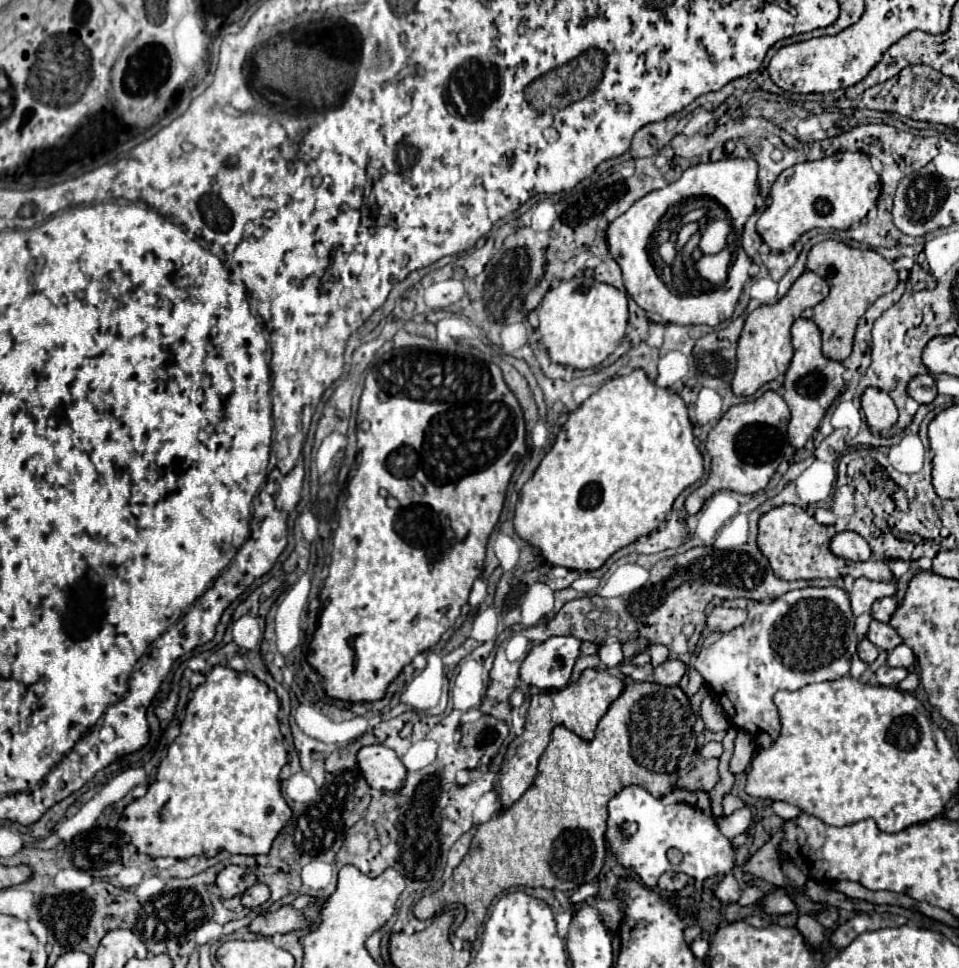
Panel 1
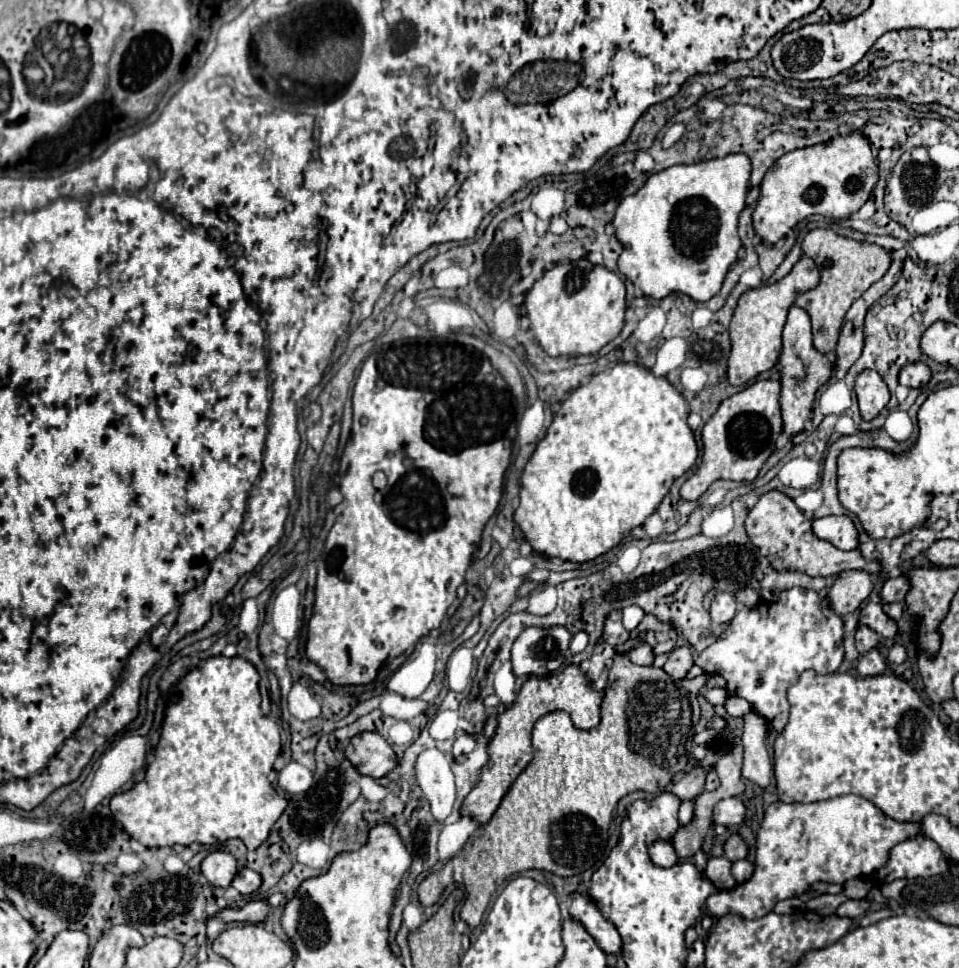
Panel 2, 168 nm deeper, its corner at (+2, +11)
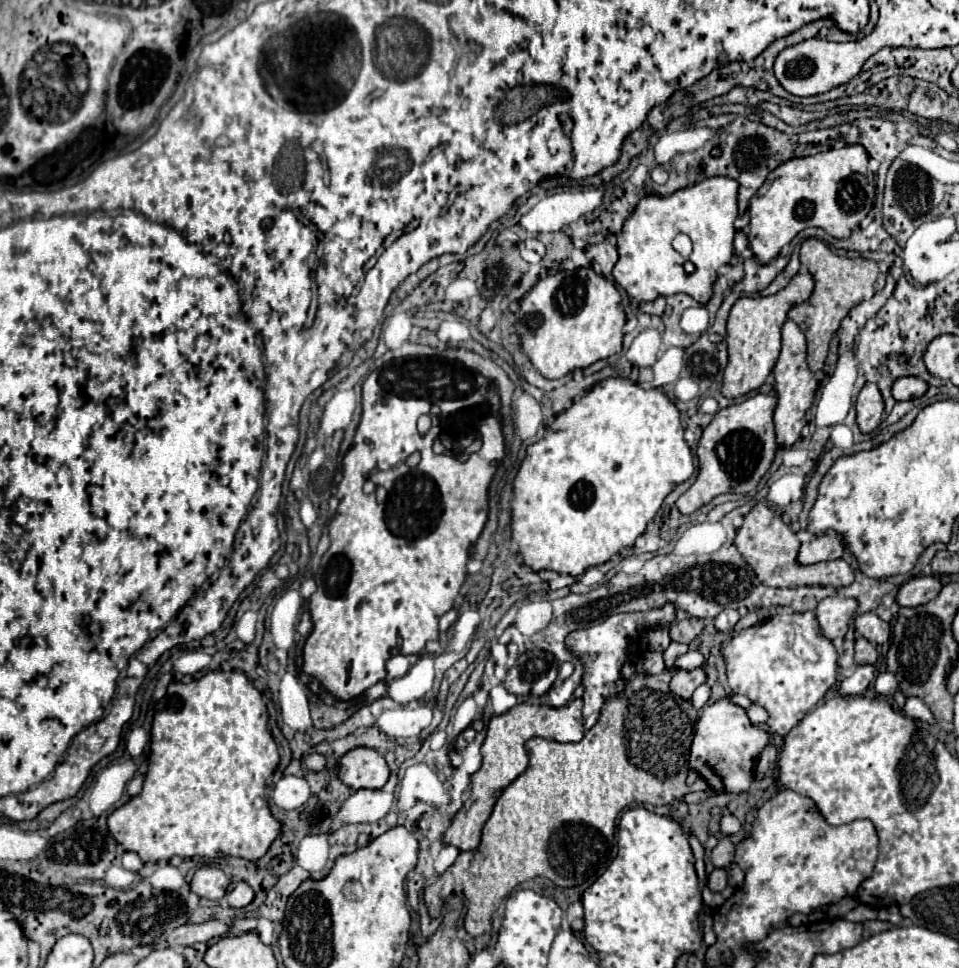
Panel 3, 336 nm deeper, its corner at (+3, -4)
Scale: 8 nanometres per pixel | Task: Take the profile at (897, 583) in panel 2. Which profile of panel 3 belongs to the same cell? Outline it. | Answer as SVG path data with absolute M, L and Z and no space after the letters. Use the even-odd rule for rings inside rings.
M934 576L912 578L900 588L896 602L898 606L920 606L930 602L934 596L938 596L940 590L942 590L942 582Z

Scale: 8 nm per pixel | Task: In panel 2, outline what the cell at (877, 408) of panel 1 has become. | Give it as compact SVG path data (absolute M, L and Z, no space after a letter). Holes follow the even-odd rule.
M863 371L855 379L855 393L859 399L861 417L865 421L875 419L889 403L889 389L883 385L883 379L875 371Z

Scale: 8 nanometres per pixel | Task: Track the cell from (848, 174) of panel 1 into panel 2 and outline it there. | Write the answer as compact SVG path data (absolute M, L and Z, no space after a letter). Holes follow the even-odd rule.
M859 131L835 137L827 143L791 151L777 159L761 183L761 197L753 211L753 227L767 243L777 243L805 217L819 213L831 219L847 219L869 199L879 179L877 163L865 135Z

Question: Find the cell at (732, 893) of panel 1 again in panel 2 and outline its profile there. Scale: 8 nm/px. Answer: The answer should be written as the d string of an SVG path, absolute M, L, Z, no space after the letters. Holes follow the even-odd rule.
M711 857L705 867L705 877L719 889L733 889L737 885L735 877L731 875L731 861L727 857Z

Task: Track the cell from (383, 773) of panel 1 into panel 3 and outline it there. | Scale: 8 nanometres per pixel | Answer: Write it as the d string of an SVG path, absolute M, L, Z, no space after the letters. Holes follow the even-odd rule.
M354 748L338 764L338 778L353 790L380 789L388 776L388 764L374 748Z

